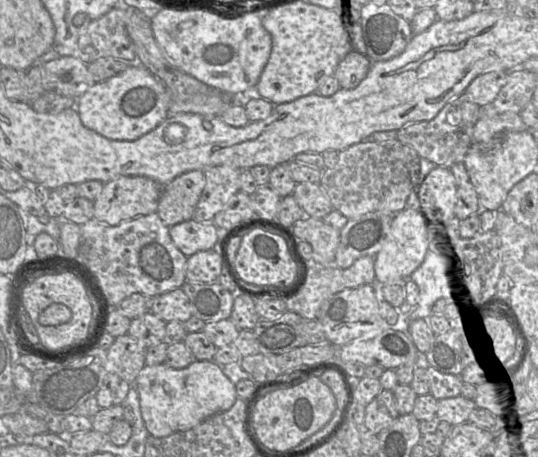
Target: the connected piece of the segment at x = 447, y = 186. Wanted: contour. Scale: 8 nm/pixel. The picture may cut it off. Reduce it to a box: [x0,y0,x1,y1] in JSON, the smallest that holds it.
[417,166,460,222]

